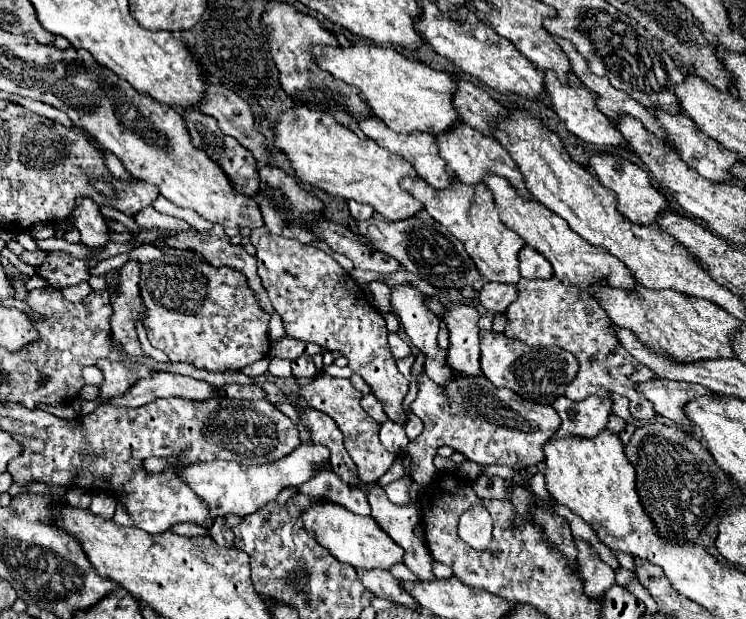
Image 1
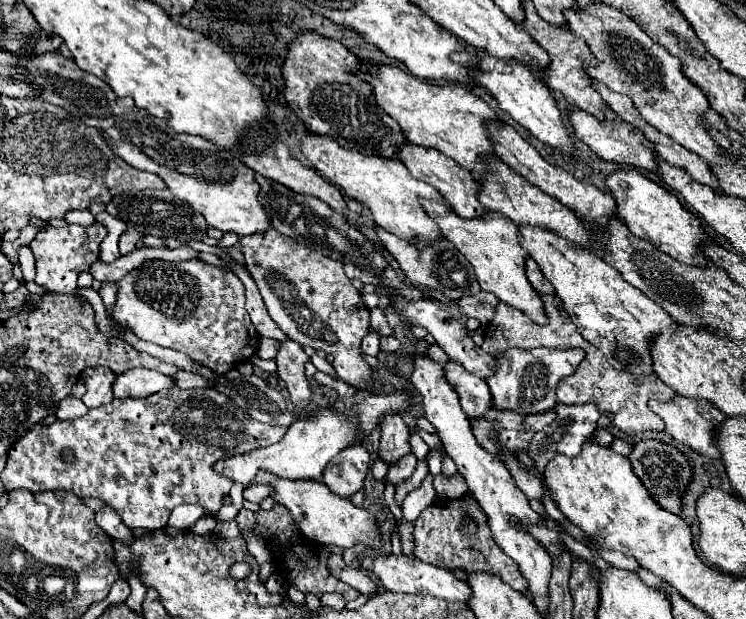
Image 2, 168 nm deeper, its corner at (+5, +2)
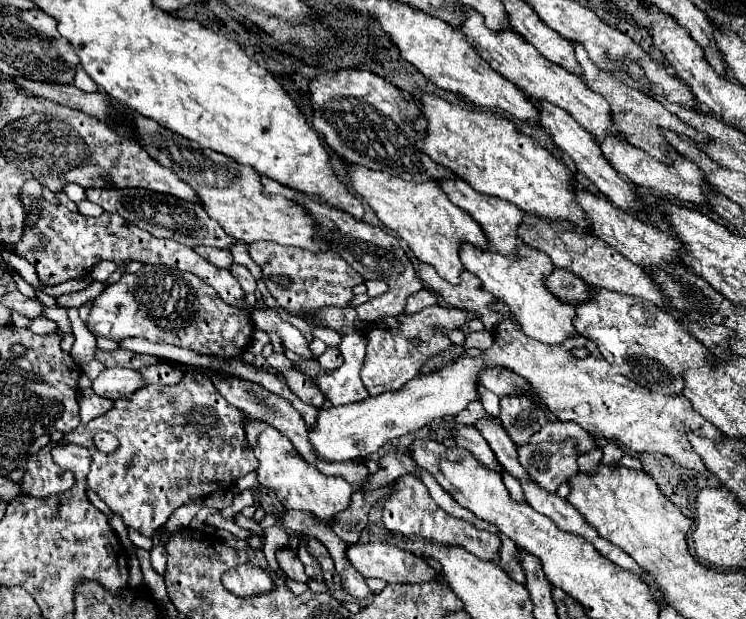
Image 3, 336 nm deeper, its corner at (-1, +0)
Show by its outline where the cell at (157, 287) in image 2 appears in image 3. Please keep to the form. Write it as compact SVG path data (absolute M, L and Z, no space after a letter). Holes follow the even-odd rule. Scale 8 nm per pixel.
M143 265L135 273L125 273L117 283L109 285L93 303L93 311L87 319L87 327L91 327L91 333L109 337L113 341L121 341L125 337L143 337L147 341L155 343L169 343L193 349L203 355L223 355L223 357L241 357L243 351L253 341L253 321L249 315L249 309L255 307L255 295L245 295L245 307L233 307L225 303L217 291L203 283L193 273L185 271L173 271L173 267L161 267L161 265Z

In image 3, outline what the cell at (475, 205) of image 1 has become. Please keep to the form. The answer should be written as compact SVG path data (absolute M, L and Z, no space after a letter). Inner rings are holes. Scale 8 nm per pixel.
M461 243L459 257L461 257L463 267L467 271L475 273L491 295L495 295L497 299L503 299L511 307L511 311L515 313L515 319L521 323L525 335L529 335L541 343L557 345L575 333L573 305L561 303L543 285L543 277L553 271L553 263L551 263L549 255L545 255L543 251L535 251L529 245L521 243L515 251L515 257L505 257L497 251L479 249L479 247L473 247L471 243Z

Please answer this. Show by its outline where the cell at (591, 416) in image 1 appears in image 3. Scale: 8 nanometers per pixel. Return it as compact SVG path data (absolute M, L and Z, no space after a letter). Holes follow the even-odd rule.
M563 439L561 443L545 441L539 445L525 445L517 451L519 463L525 467L529 477L551 493L555 493L569 477L579 473L577 443L573 443L573 439Z

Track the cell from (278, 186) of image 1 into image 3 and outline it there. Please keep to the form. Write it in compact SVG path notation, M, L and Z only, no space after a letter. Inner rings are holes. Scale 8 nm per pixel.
M261 177L261 183L263 183L263 187L265 187L267 193L283 195L285 199L291 199L297 205L301 205L313 217L317 235L321 239L325 239L325 243L329 245L329 249L333 253L341 255L353 269L357 269L363 279L383 279L387 283L388 290L383 295L371 298L363 303L363 305L355 308L361 321L373 323L377 319L393 317L393 315L403 313L409 295L413 295L413 293L417 293L417 291L423 289L421 279L417 277L411 261L407 259L405 251L401 249L399 241L393 235L389 235L383 229L373 227L373 225L369 225L365 221L357 221L351 215L345 215L343 211L337 211L335 207L329 207L325 203L319 203L311 195L301 195L301 191L293 191L291 187L281 187L281 183L277 183L275 179Z

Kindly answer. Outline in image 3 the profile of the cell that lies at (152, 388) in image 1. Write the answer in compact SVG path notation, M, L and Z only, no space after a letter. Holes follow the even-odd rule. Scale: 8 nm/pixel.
M105 369L99 373L99 377L93 381L93 391L107 399L119 399L125 395L131 395L133 391L139 391L145 387L145 377L139 375L139 371L129 369Z

